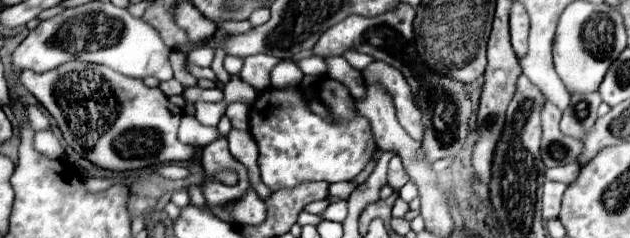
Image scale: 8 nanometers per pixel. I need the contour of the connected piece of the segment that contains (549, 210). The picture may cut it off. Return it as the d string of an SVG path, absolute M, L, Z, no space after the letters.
M545 181L545 193L543 193L543 219L551 219L559 215L559 205L563 191L567 189L565 183Z

